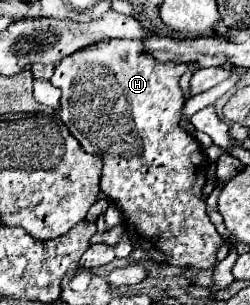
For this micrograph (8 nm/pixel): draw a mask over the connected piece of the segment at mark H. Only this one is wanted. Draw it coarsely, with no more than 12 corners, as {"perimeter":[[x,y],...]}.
{"perimeter":[[130,39],[64,57],[60,119],[168,265],[212,269],[186,63]]}

